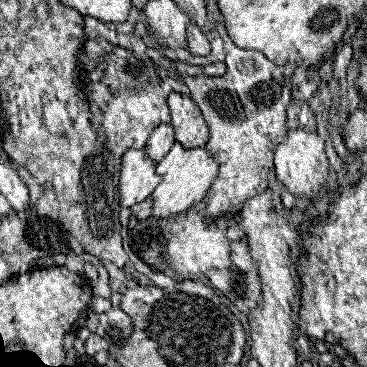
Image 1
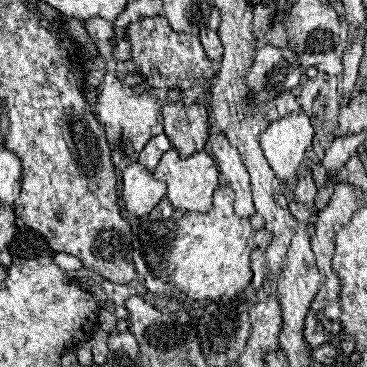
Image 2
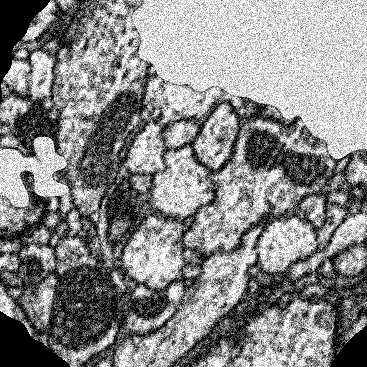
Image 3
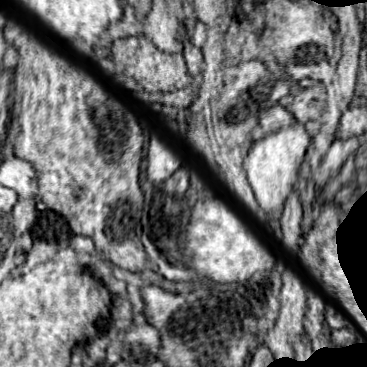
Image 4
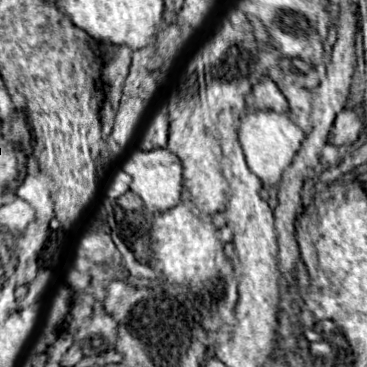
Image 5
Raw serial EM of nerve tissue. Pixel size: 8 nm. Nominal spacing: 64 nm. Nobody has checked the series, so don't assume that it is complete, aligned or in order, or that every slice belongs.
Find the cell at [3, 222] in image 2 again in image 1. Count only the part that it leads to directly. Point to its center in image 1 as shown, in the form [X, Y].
[11, 233]

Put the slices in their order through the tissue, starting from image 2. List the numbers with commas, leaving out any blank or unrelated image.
2, 4, 5, 3, 1

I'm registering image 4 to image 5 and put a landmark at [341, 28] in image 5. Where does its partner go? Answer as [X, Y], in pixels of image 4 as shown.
[346, 46]

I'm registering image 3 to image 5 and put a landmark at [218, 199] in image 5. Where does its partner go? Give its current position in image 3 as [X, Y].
[212, 245]

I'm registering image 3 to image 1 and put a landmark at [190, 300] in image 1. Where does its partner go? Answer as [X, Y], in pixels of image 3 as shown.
[107, 284]

